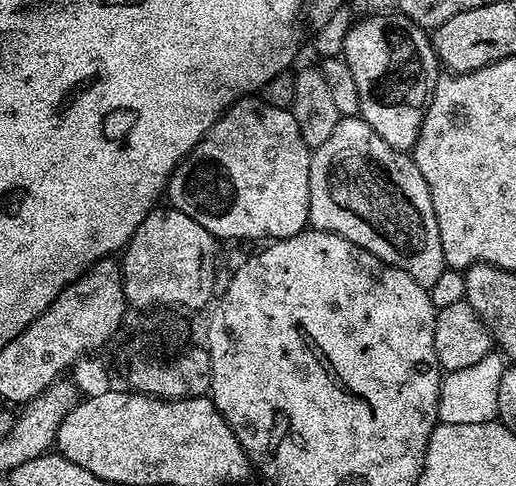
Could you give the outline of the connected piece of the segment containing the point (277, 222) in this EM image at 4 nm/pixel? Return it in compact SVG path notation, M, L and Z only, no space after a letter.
M251 95L243 97L231 109L226 110L222 117L216 122L208 132L196 143L196 147L187 157L183 157L174 169L174 174L170 176L168 182L169 204L173 208L184 211L188 219L196 219L200 227L207 229L214 237L225 239L225 237L266 237L265 239L277 239L279 237L291 237L307 228L310 219L310 150L304 143L300 135L300 127L296 123L293 112L290 109L272 107L267 101Z

